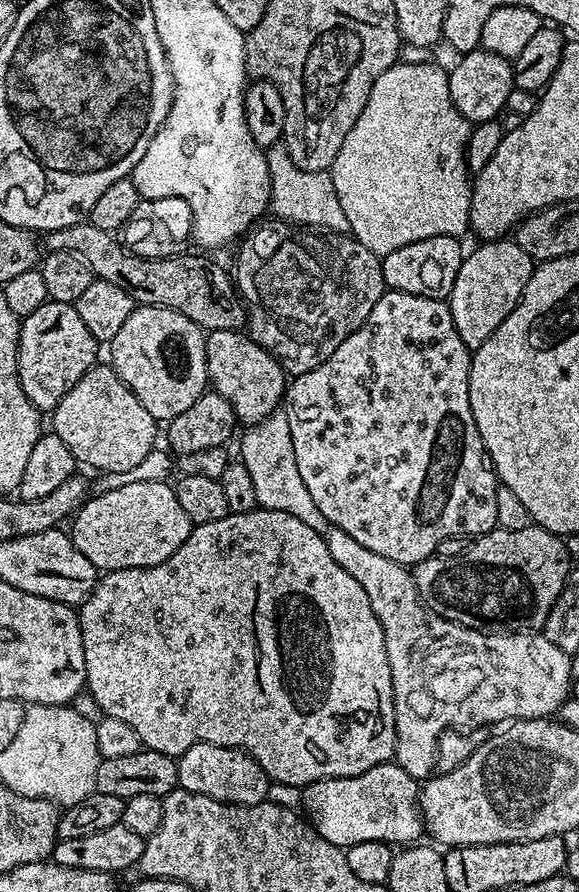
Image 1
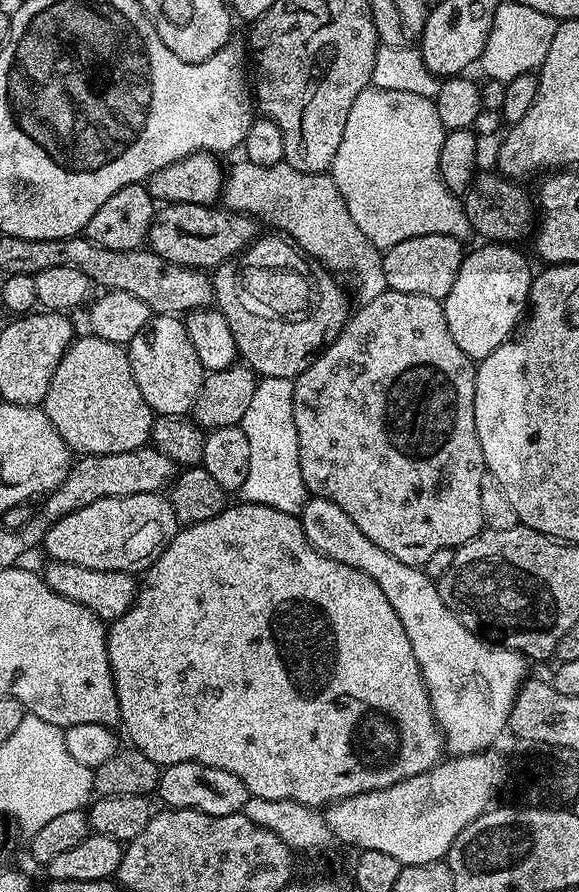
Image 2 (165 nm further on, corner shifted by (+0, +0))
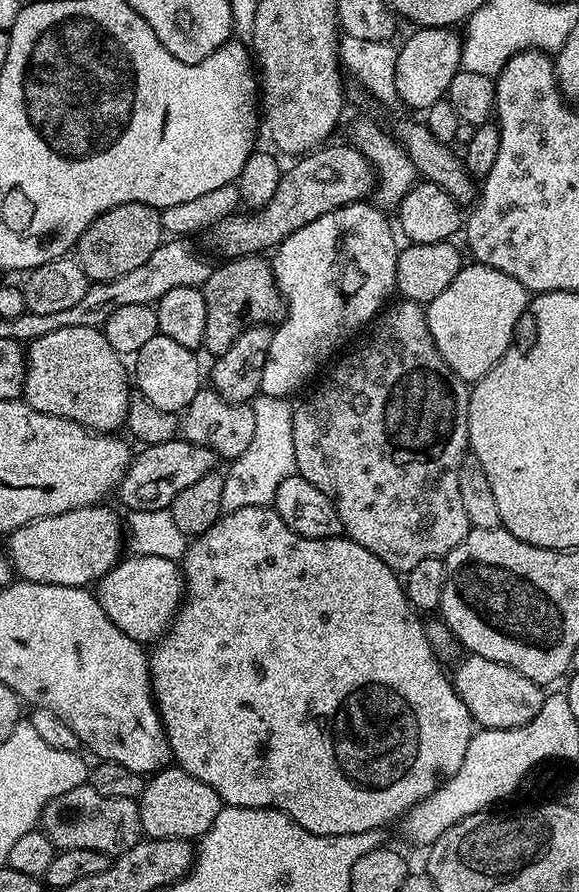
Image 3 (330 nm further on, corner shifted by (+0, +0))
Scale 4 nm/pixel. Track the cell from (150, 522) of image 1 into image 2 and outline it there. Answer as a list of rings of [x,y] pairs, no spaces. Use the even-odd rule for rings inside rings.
[[[158,492],[130,494],[118,498],[102,498],[98,502],[90,502],[90,506],[82,506],[82,510],[66,514],[66,518],[50,525],[48,533],[44,536],[42,548],[43,551],[48,551],[49,561],[74,562],[74,566],[86,566],[90,570],[140,574],[157,560],[162,550],[166,550],[177,531],[178,521],[172,509],[171,499],[167,495]]]

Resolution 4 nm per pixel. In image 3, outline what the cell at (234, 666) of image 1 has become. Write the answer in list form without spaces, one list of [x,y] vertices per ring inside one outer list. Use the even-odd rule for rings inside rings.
[[[246,506],[246,507],[245,507],[245,508],[239,508],[239,509],[238,509],[238,510],[234,510],[234,511],[233,511],[233,512],[226,512],[226,513],[223,513],[223,515],[221,515],[221,517],[220,517],[220,519],[219,519],[219,520],[217,520],[217,521],[216,521],[216,524],[215,524],[215,525],[214,525],[214,526],[210,526],[210,530],[206,530],[206,531],[205,531],[205,532],[203,532],[203,533],[202,533],[202,535],[200,535],[200,536],[198,536],[198,537],[195,537],[195,539],[193,539],[193,540],[192,540],[192,541],[191,541],[191,543],[189,543],[189,545],[188,545],[188,549],[186,549],[186,550],[185,550],[185,551],[184,551],[184,555],[183,555],[183,557],[182,557],[182,571],[183,571],[183,574],[184,574],[184,598],[183,598],[183,601],[182,601],[182,603],[181,603],[181,605],[180,605],[180,611],[179,611],[179,612],[177,612],[177,614],[176,614],[176,617],[174,617],[174,619],[173,619],[173,620],[172,620],[172,623],[171,623],[171,624],[169,624],[169,625],[168,625],[168,630],[167,630],[167,632],[165,632],[165,633],[164,633],[164,635],[163,635],[163,636],[161,636],[161,637],[160,637],[160,639],[159,639],[159,640],[157,640],[157,641],[155,641],[155,643],[153,643],[153,644],[152,644],[152,645],[151,645],[151,648],[150,648],[150,651],[149,651],[149,652],[148,652],[148,676],[149,676],[149,677],[150,677],[150,679],[152,679],[152,698],[153,698],[153,700],[155,700],[155,701],[156,701],[156,709],[157,709],[157,710],[158,710],[158,711],[160,711],[160,721],[161,721],[161,722],[162,722],[162,726],[163,726],[163,727],[164,727],[164,733],[165,733],[165,734],[166,734],[166,738],[167,738],[167,739],[168,739],[168,745],[169,745],[169,746],[170,746],[170,750],[171,750],[171,751],[172,751],[172,758],[173,758],[173,761],[175,761],[175,763],[176,763],[176,764],[177,764],[177,765],[178,765],[178,767],[179,767],[179,768],[181,768],[181,769],[182,769],[182,770],[186,770],[186,774],[190,774],[190,775],[191,775],[191,776],[193,776],[193,777],[194,777],[194,778],[198,778],[198,782],[206,782],[206,786],[210,786],[210,790],[214,790],[214,791],[215,791],[215,792],[216,792],[216,793],[218,793],[218,795],[220,795],[220,798],[221,798],[221,801],[223,801],[223,803],[224,803],[224,804],[225,804],[225,805],[227,805],[227,807],[229,807],[229,808],[277,808],[277,809],[278,809],[278,810],[279,810],[279,812],[284,812],[284,813],[285,813],[285,814],[286,814],[286,815],[287,815],[287,816],[289,816],[289,817],[290,817],[290,818],[291,818],[291,819],[292,819],[292,821],[294,821],[294,822],[295,822],[295,824],[297,824],[297,825],[298,825],[298,826],[302,826],[302,827],[303,827],[303,828],[304,828],[304,829],[305,829],[305,830],[307,830],[307,831],[308,831],[308,832],[309,832],[309,833],[310,833],[310,834],[318,834],[318,835],[319,835],[319,836],[341,836],[341,835],[342,835],[342,834],[362,834],[362,833],[363,833],[363,832],[375,832],[375,831],[377,831],[377,830],[380,830],[380,829],[383,829],[383,828],[384,828],[384,827],[385,827],[385,826],[384,826],[384,825],[383,825],[383,824],[388,824],[388,823],[390,823],[390,822],[391,822],[391,820],[393,820],[393,822],[396,822],[396,821],[399,821],[399,820],[400,820],[400,819],[401,819],[401,817],[403,817],[403,815],[404,815],[404,813],[406,813],[406,812],[408,812],[408,811],[410,811],[410,809],[412,809],[412,808],[413,808],[413,807],[414,807],[414,805],[415,805],[415,804],[417,804],[417,803],[418,803],[418,802],[422,802],[422,801],[423,801],[423,800],[425,800],[425,799],[426,799],[426,797],[428,797],[428,796],[429,796],[429,795],[430,795],[430,794],[434,794],[434,790],[438,790],[438,789],[439,789],[439,788],[440,788],[440,785],[441,785],[441,784],[445,784],[445,782],[447,782],[447,781],[448,781],[448,780],[449,780],[449,779],[450,779],[450,778],[451,778],[451,776],[453,776],[453,775],[454,775],[454,774],[458,774],[458,766],[462,766],[462,758],[466,758],[466,746],[470,746],[470,742],[471,742],[471,741],[472,741],[472,738],[473,738],[473,735],[474,735],[474,721],[473,721],[473,718],[472,718],[472,715],[471,715],[471,714],[470,714],[470,710],[466,710],[466,702],[462,702],[462,698],[458,698],[458,694],[457,694],[457,693],[456,693],[456,688],[455,688],[455,686],[454,686],[454,685],[452,685],[452,681],[451,681],[451,679],[450,679],[450,676],[449,676],[449,673],[448,673],[448,672],[447,672],[447,671],[446,671],[446,672],[445,672],[445,673],[444,673],[444,672],[443,672],[443,670],[442,670],[442,669],[440,669],[440,664],[439,664],[439,662],[438,662],[438,661],[436,661],[436,659],[438,659],[438,653],[437,653],[437,651],[436,651],[436,649],[435,649],[435,648],[433,648],[433,647],[432,647],[432,643],[430,643],[430,641],[429,641],[429,640],[428,640],[428,629],[427,629],[427,627],[426,627],[426,624],[425,624],[425,621],[423,621],[423,622],[422,622],[422,621],[420,621],[420,620],[419,620],[419,618],[420,618],[420,619],[421,619],[421,617],[420,617],[420,616],[419,616],[419,615],[417,615],[417,613],[416,613],[416,612],[415,612],[415,611],[414,611],[414,609],[413,609],[413,607],[412,607],[412,605],[411,605],[411,604],[409,604],[409,603],[408,603],[408,595],[407,595],[407,594],[406,594],[406,593],[404,593],[404,586],[403,586],[403,583],[402,583],[402,580],[401,580],[401,577],[400,577],[400,576],[399,576],[399,575],[397,575],[397,573],[395,573],[395,572],[393,572],[393,571],[392,571],[392,568],[391,568],[391,567],[390,567],[390,566],[386,566],[386,562],[382,562],[382,558],[378,558],[378,557],[377,557],[377,556],[375,556],[375,555],[374,555],[374,554],[370,554],[370,550],[366,550],[366,546],[358,546],[358,542],[354,542],[354,541],[353,541],[353,540],[350,540],[350,539],[348,539],[348,537],[347,537],[347,536],[345,536],[345,535],[343,535],[343,534],[341,534],[341,535],[338,535],[338,536],[331,536],[331,537],[330,537],[330,538],[306,538],[306,537],[305,537],[305,536],[303,536],[303,535],[302,535],[302,534],[298,534],[298,533],[297,533],[297,532],[295,532],[295,531],[294,531],[294,530],[290,530],[290,526],[286,526],[286,522],[282,522],[282,518],[281,518],[281,517],[280,517],[280,515],[278,515],[278,514],[277,514],[277,513],[276,513],[276,510],[275,510],[275,507],[272,507],[272,506]]]

